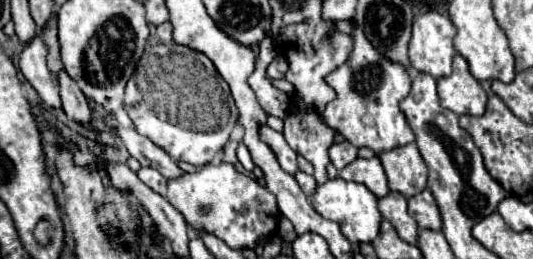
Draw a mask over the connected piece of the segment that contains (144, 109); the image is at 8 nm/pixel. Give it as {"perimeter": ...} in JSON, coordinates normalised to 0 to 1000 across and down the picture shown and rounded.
{"perimeter":[[[321,170],[313,178],[287,178],[276,185],[276,201],[265,216],[265,239],[257,247],[253,286],[238,317],[235,340],[235,425],[242,456],[250,463],[261,517],[276,525],[287,556],[302,564],[321,610],[343,618],[366,641],[385,641],[400,618],[400,602],[422,564],[430,541],[430,517],[445,471],[445,448],[437,440],[437,378],[430,355],[426,317],[411,293],[400,239],[351,178]]]}

